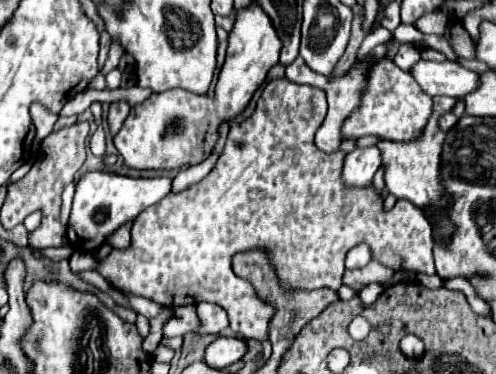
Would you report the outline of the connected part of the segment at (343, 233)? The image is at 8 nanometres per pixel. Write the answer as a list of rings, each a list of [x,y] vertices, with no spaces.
[[[286,78],[284,80],[272,80],[268,82],[268,86],[264,88],[258,104],[256,104],[256,110],[254,114],[236,124],[232,122],[230,126],[230,134],[228,134],[228,140],[226,140],[226,146],[224,146],[224,152],[220,154],[216,166],[210,170],[210,174],[192,184],[190,188],[178,192],[178,194],[168,194],[164,196],[158,204],[150,206],[146,212],[142,212],[134,226],[132,226],[132,242],[128,248],[124,250],[112,250],[106,258],[98,258],[98,266],[94,268],[96,272],[100,272],[106,282],[110,282],[114,288],[126,292],[126,294],[132,294],[132,296],[142,296],[142,298],[148,298],[148,300],[154,300],[158,302],[160,306],[188,306],[188,304],[198,304],[198,302],[212,302],[212,304],[218,304],[226,310],[228,318],[230,318],[230,328],[234,334],[246,338],[246,340],[268,340],[268,324],[274,316],[274,306],[264,302],[254,286],[248,282],[248,280],[242,280],[238,278],[234,272],[232,272],[232,266],[230,266],[230,260],[232,256],[238,252],[238,250],[248,250],[252,246],[268,246],[270,250],[270,258],[278,270],[278,276],[282,278],[282,284],[290,286],[290,288],[304,288],[304,290],[314,290],[314,288],[330,288],[330,290],[338,290],[340,288],[340,282],[342,282],[342,274],[344,274],[344,258],[346,258],[346,252],[350,248],[354,248],[356,244],[368,244],[370,248],[374,248],[374,258],[384,262],[384,266],[392,268],[392,270],[408,270],[408,272],[426,272],[426,274],[434,274],[434,258],[432,258],[432,228],[430,228],[430,222],[426,220],[426,216],[422,214],[422,210],[418,210],[416,206],[412,206],[410,202],[406,200],[396,200],[394,208],[392,210],[384,210],[384,200],[382,196],[374,190],[374,186],[366,186],[364,190],[362,188],[348,188],[344,182],[342,182],[342,162],[346,158],[346,152],[334,152],[334,154],[326,154],[322,150],[318,150],[314,146],[314,134],[316,130],[320,128],[322,120],[326,116],[326,94],[322,94],[322,90],[318,88],[312,88],[312,86],[302,86],[302,84],[294,84],[294,82],[288,82]]]

